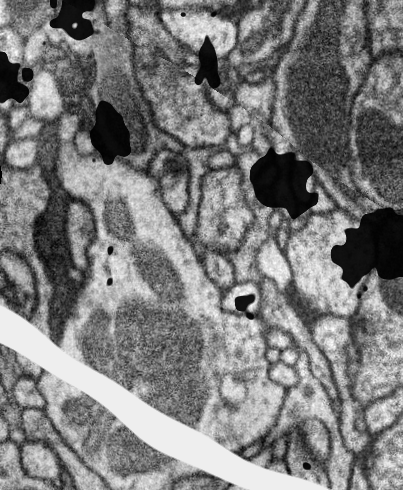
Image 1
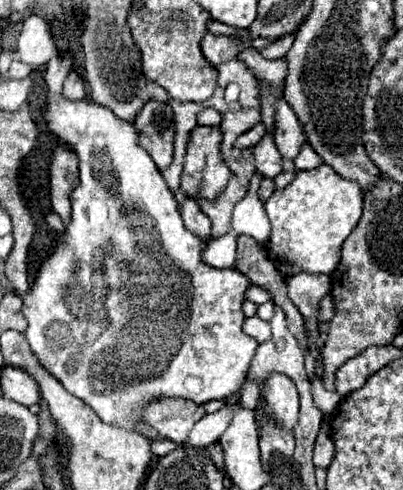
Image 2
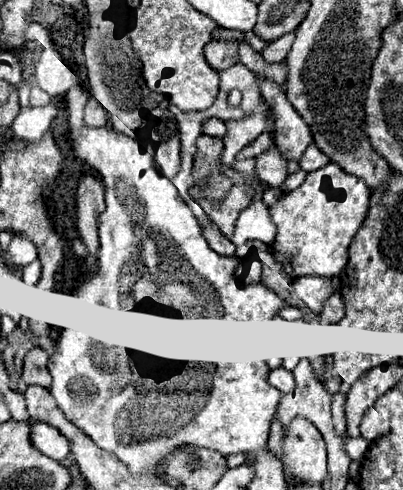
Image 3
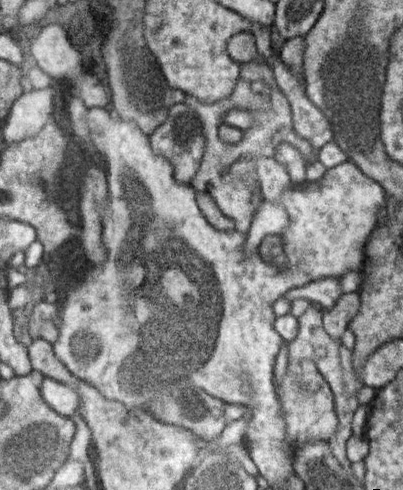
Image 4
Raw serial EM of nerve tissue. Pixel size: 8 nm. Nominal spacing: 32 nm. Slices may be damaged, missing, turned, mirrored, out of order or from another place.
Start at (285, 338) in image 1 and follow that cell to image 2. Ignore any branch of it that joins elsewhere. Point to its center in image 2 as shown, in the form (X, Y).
(259, 296)

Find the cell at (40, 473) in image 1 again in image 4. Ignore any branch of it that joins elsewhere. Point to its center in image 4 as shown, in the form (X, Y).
(64, 398)

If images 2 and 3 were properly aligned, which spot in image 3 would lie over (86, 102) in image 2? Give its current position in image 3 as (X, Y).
(106, 128)

